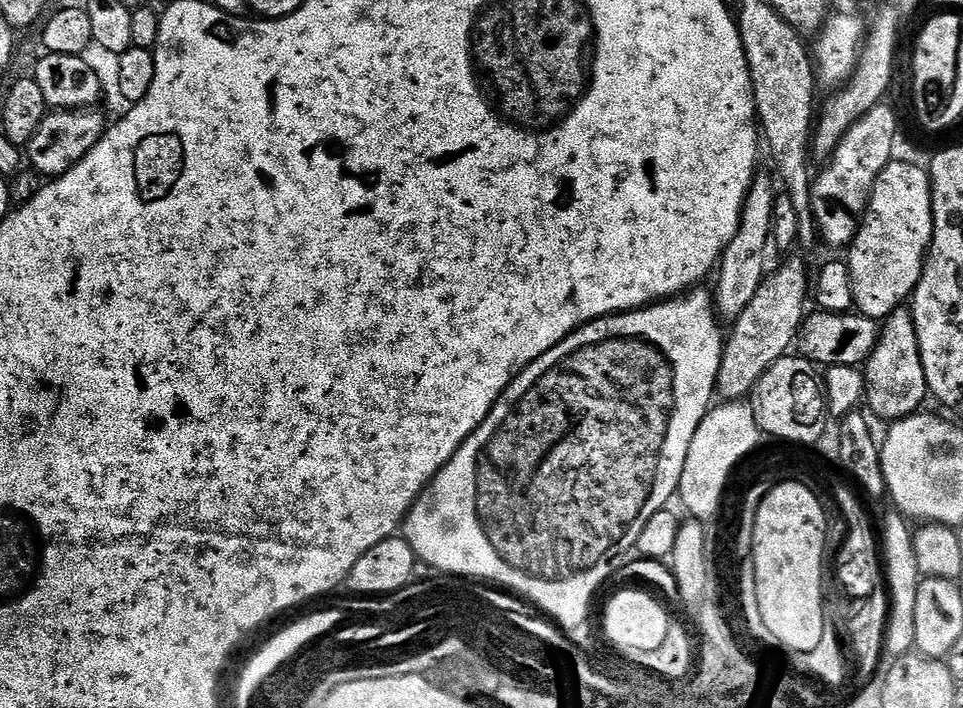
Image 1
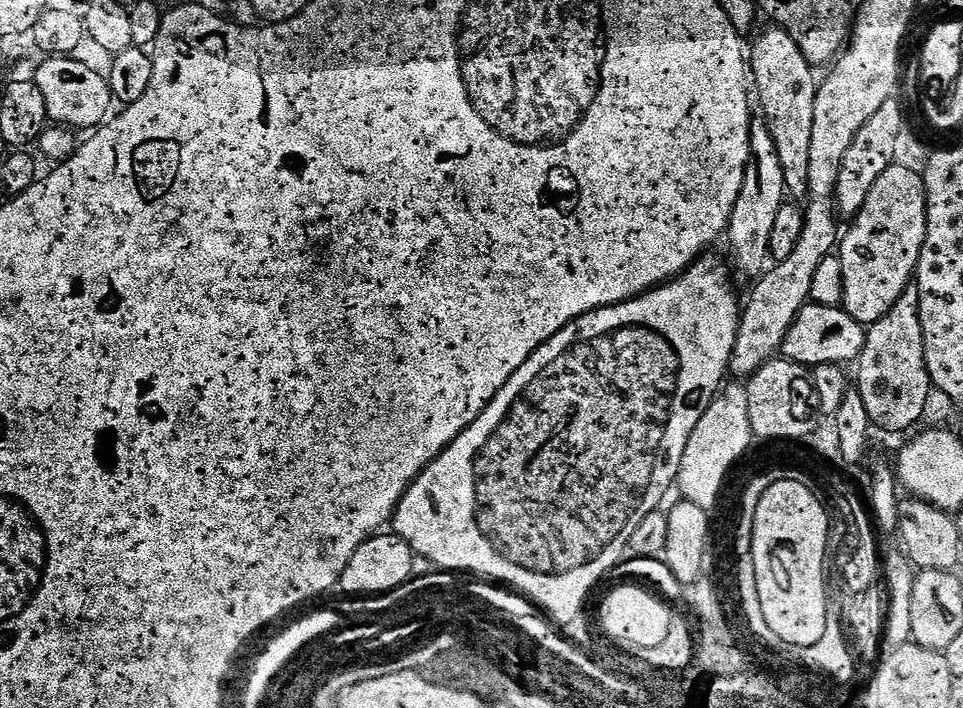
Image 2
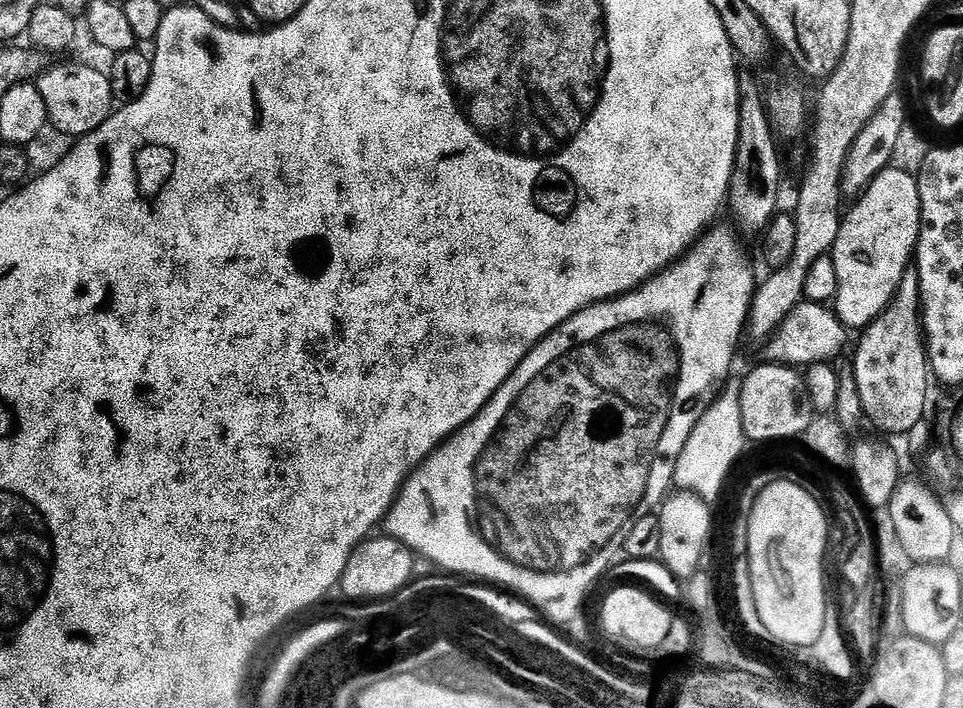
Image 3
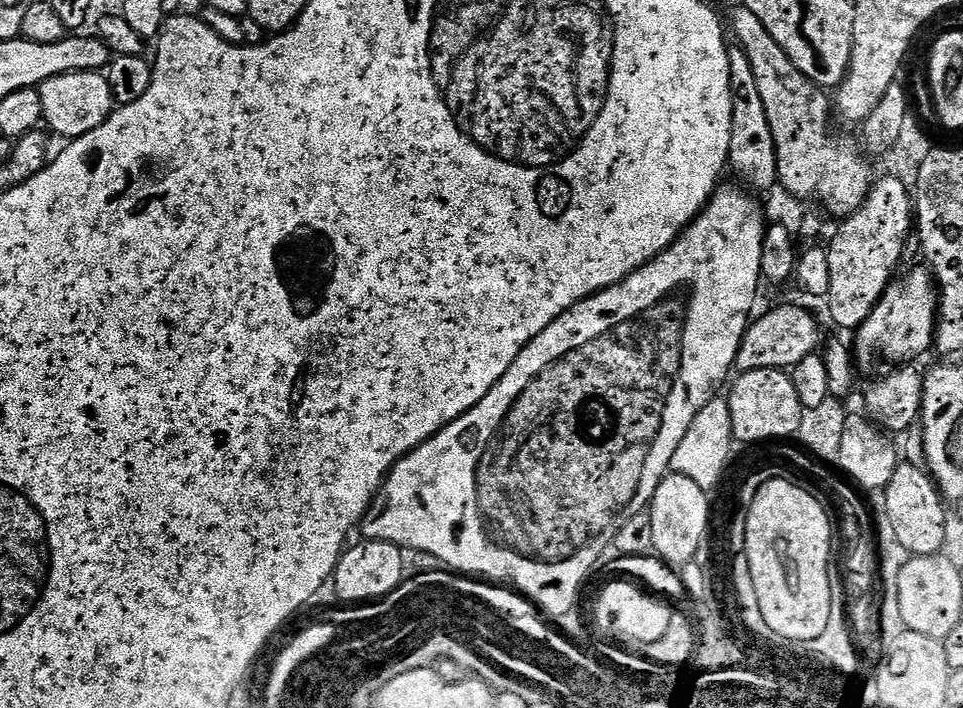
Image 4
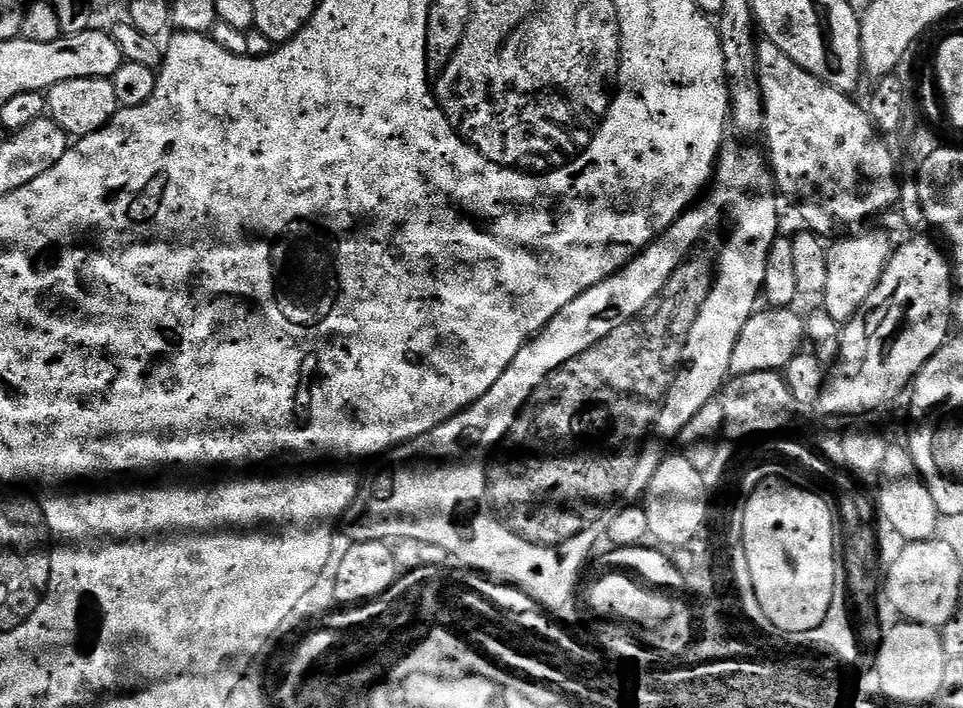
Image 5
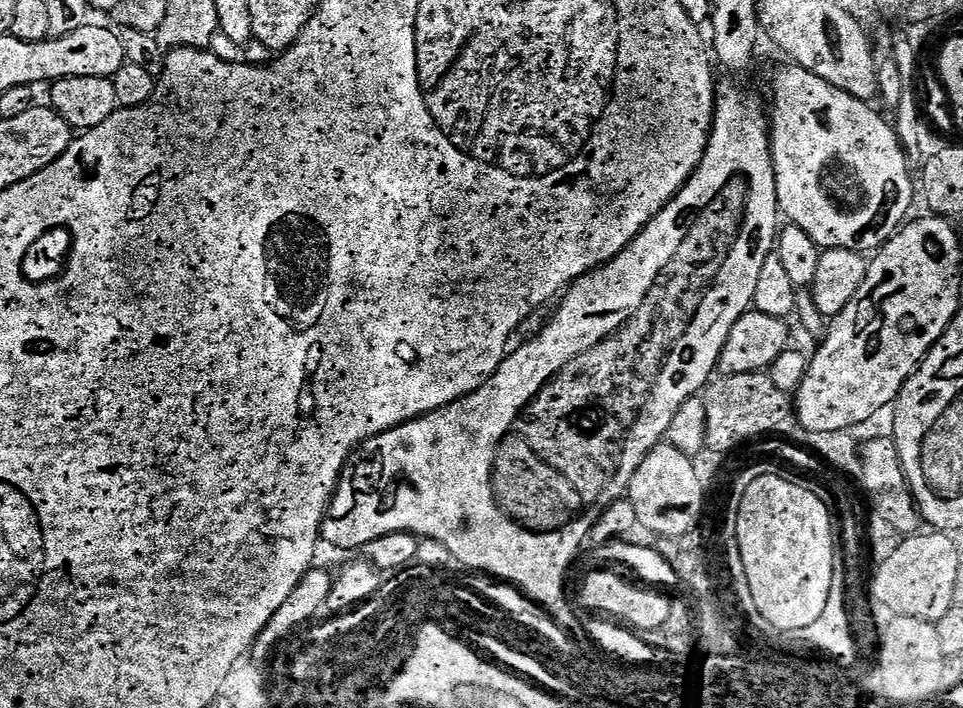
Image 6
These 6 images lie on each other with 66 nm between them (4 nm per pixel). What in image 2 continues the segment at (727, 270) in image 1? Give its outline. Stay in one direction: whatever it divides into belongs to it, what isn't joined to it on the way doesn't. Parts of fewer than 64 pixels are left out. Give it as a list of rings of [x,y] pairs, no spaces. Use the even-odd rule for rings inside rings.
[[[760,114],[751,117],[749,125],[748,161],[742,174],[741,189],[734,202],[732,217],[728,223],[726,241],[732,247],[732,256],[736,264],[746,275],[756,278],[765,271],[770,257],[770,233],[778,210],[786,203],[786,191],[783,180],[782,164],[775,150],[767,122]]]

